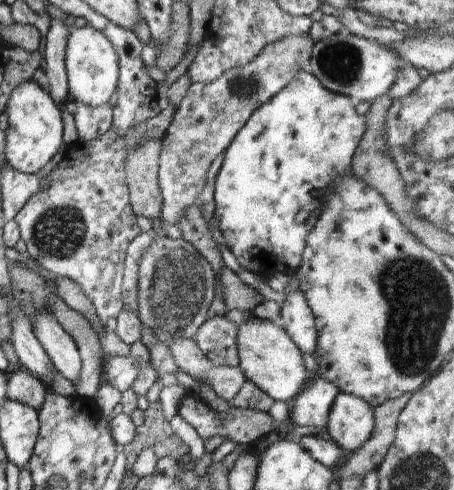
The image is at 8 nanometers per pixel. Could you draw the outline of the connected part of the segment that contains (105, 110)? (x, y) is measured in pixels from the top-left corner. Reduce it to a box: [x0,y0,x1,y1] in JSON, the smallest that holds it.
[73,103,113,142]

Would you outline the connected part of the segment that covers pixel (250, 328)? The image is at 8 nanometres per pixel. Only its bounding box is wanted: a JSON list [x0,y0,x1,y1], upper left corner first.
[235,318,312,401]

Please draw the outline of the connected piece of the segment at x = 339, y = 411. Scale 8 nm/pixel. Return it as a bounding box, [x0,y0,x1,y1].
[325,393,374,452]

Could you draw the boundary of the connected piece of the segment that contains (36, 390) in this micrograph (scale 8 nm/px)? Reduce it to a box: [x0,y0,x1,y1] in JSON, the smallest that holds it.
[6,367,48,410]

